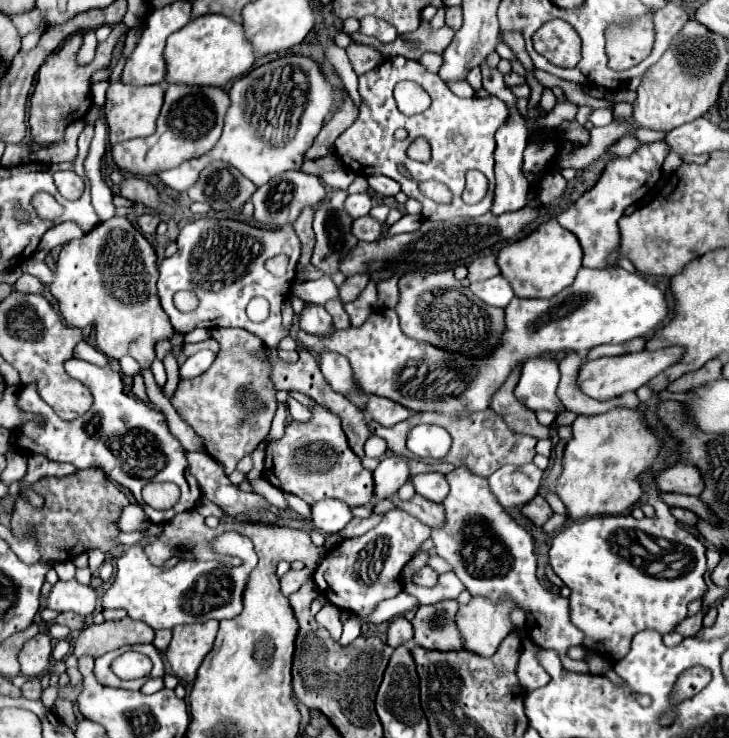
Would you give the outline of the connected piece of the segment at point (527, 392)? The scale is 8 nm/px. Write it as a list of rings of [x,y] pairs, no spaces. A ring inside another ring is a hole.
[[[536,357],[536,359],[526,361],[520,381],[514,389],[514,395],[530,411],[544,409],[558,415],[564,411],[564,405],[560,403],[556,395],[558,381],[560,381],[558,363],[554,359]]]

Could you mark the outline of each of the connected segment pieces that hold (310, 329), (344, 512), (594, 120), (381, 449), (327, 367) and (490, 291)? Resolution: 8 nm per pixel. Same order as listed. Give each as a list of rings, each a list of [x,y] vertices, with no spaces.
[[[306,303],[306,307],[300,313],[300,329],[306,333],[316,333],[316,335],[324,335],[328,333],[332,325],[332,317],[326,313],[326,309],[322,305],[316,303]]]
[[[324,499],[312,505],[312,523],[324,533],[338,533],[352,519],[350,507],[338,499]]]
[[[595,109],[590,114],[588,120],[596,127],[598,125],[608,125],[608,123],[612,123],[612,109]]]
[[[370,437],[366,441],[366,457],[372,457],[372,459],[380,459],[388,453],[388,447],[384,445],[384,441],[380,437]]]
[[[322,351],[320,353],[320,369],[322,369],[322,375],[332,385],[334,391],[344,393],[344,395],[360,393],[356,389],[356,385],[352,385],[350,363],[346,361],[346,357],[342,357],[338,353],[332,353],[332,351]]]
[[[500,275],[480,281],[480,283],[470,283],[470,291],[478,299],[482,299],[486,305],[494,305],[494,307],[506,307],[510,299],[514,297],[510,283]]]

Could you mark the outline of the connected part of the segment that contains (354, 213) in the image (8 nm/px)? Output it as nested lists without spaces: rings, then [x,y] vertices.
[[[362,193],[362,195],[348,195],[348,199],[344,201],[344,209],[346,209],[346,213],[352,219],[368,215],[370,207],[372,207],[372,201],[370,201],[370,197],[366,193]]]

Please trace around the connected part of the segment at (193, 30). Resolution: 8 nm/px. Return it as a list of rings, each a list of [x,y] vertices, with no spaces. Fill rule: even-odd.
[[[204,15],[192,19],[184,29],[172,33],[164,47],[164,59],[168,61],[166,83],[178,85],[216,85],[226,87],[230,81],[248,73],[254,65],[254,51],[240,23],[224,15]]]

